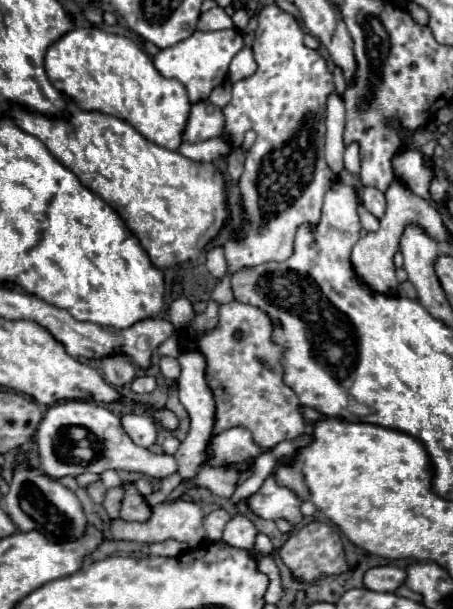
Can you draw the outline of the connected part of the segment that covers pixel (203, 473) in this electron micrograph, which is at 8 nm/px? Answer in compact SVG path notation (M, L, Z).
M204 464L202 470L180 484L180 490L188 490L188 488L208 488L212 494L220 496L220 498L230 498L234 494L234 488L238 484L240 474L236 470L230 468L212 468L210 464Z

